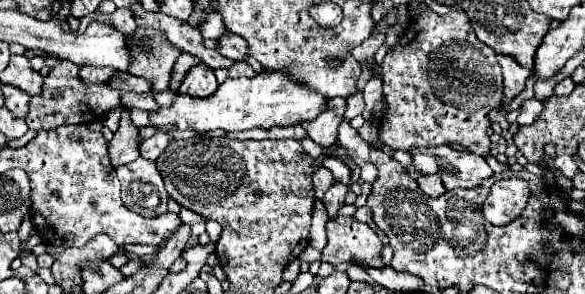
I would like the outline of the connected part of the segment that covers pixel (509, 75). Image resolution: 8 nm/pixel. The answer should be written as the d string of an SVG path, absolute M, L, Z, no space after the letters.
M497 55L499 65L503 67L503 103L511 103L517 95L523 93L525 89L525 81L531 75L529 69L521 69L521 65L517 65L515 61L509 61L509 57L501 57Z

